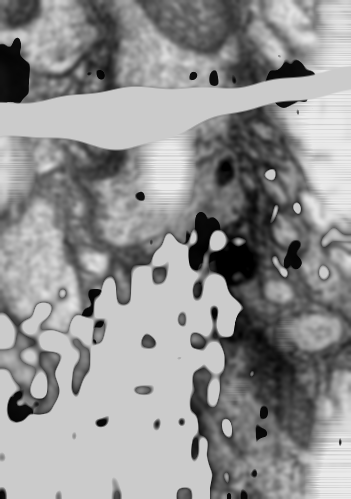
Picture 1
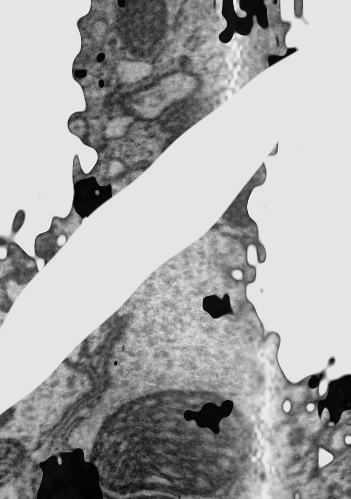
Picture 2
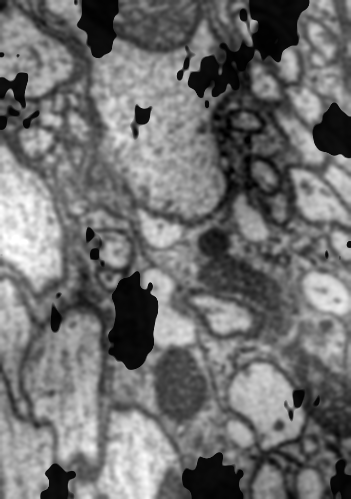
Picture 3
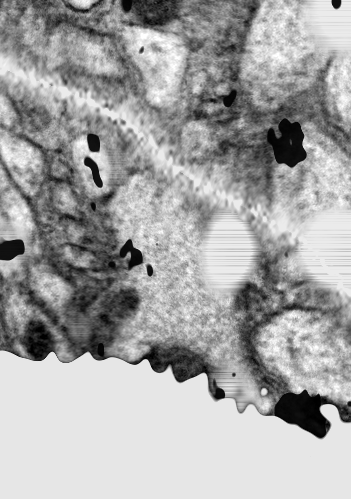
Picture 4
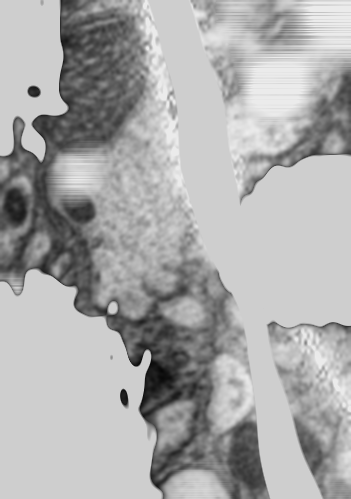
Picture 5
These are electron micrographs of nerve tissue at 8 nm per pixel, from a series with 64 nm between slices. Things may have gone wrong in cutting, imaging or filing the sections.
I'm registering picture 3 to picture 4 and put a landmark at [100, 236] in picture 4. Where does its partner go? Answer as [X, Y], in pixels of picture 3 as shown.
[236, 146]

